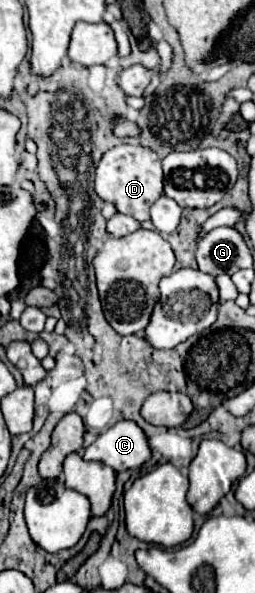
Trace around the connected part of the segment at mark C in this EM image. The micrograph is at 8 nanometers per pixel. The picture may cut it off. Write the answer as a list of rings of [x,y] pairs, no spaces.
[[[117,421],[85,449],[85,461],[101,461],[113,471],[141,467],[151,457],[147,437],[135,421]]]

